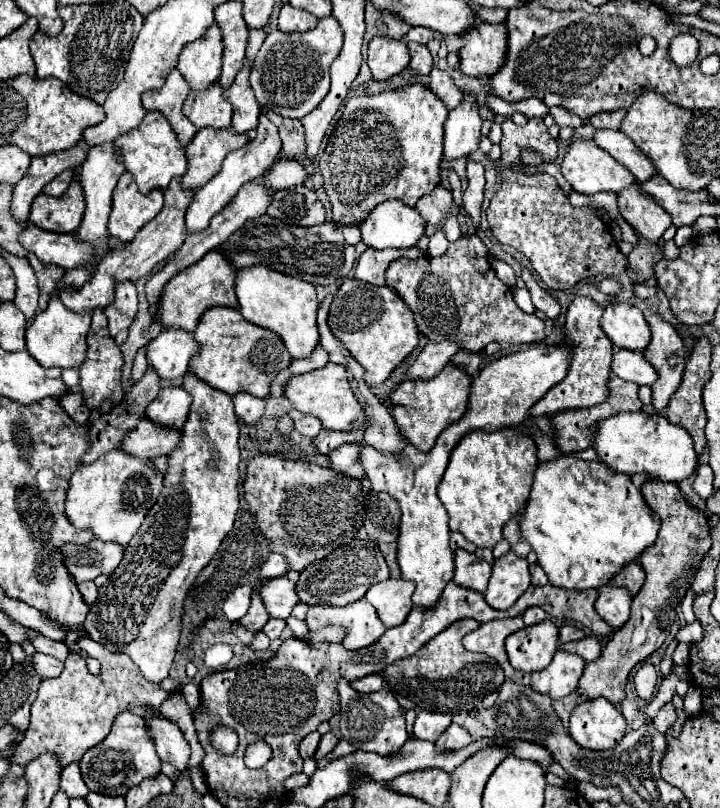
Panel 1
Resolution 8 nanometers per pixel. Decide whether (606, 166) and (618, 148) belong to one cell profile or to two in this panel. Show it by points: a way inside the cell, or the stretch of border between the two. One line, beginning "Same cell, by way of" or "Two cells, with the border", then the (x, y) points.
Two cells, with the border (593, 139), (604, 151), (607, 151), (614, 157), (616, 161), (625, 165), (632, 172), (632, 175), (636, 177), (637, 182)

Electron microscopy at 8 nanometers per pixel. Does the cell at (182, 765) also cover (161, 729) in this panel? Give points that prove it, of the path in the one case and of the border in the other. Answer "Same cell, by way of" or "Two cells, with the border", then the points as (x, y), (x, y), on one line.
Same cell, by way of (173, 746)

